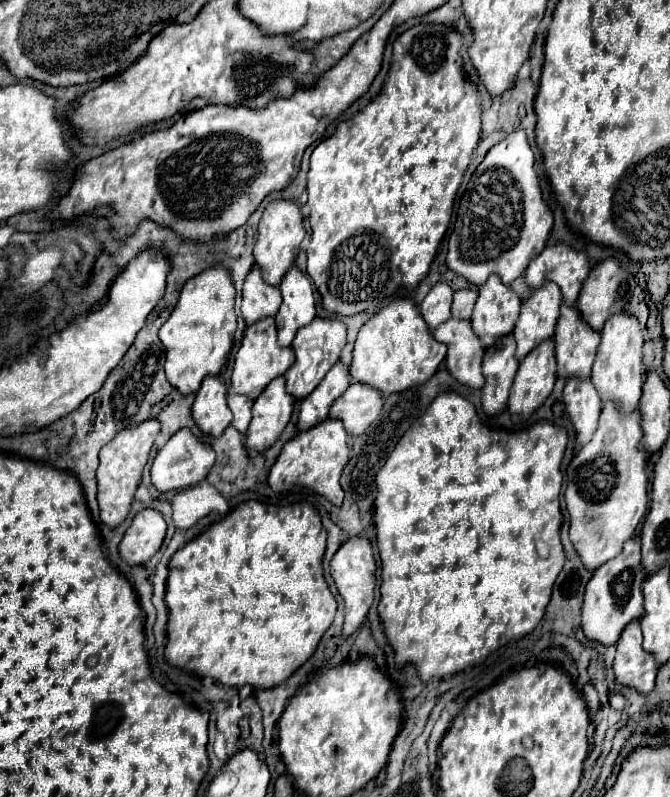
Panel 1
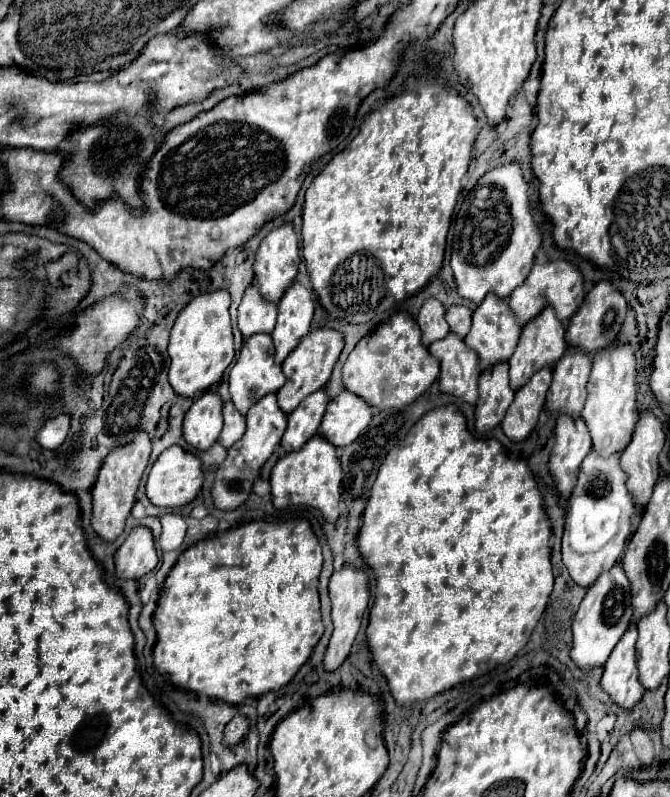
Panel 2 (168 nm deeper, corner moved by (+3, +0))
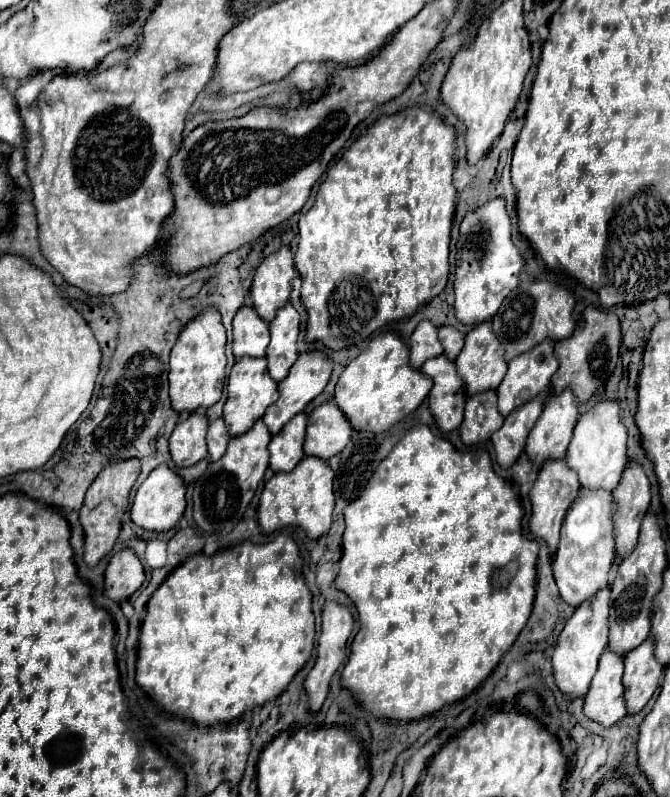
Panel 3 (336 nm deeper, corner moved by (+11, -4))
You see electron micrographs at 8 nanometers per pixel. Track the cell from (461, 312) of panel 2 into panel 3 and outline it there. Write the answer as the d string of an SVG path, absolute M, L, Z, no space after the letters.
M440 327L438 339L440 339L442 347L444 347L444 355L450 361L454 361L460 355L462 347L464 347L464 335L460 331L456 331L454 327Z

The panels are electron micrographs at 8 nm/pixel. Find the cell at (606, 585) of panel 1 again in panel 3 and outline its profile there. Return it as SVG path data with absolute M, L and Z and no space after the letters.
M604 587L576 609L576 613L566 621L564 629L558 635L558 643L552 655L552 673L558 689L570 701L584 697L588 693L590 681L598 669L598 659L608 643L608 607L610 607L610 587Z

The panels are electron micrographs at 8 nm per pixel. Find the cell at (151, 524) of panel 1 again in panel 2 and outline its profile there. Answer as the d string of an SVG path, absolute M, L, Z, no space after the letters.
M134 527L126 541L118 547L116 555L116 575L124 579L140 579L152 571L158 563L154 535L148 527Z

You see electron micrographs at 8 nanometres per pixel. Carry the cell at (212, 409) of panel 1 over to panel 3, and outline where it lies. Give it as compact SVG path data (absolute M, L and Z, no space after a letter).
M192 413L176 425L170 437L170 455L176 467L192 467L208 457L206 431L208 419L202 413Z

